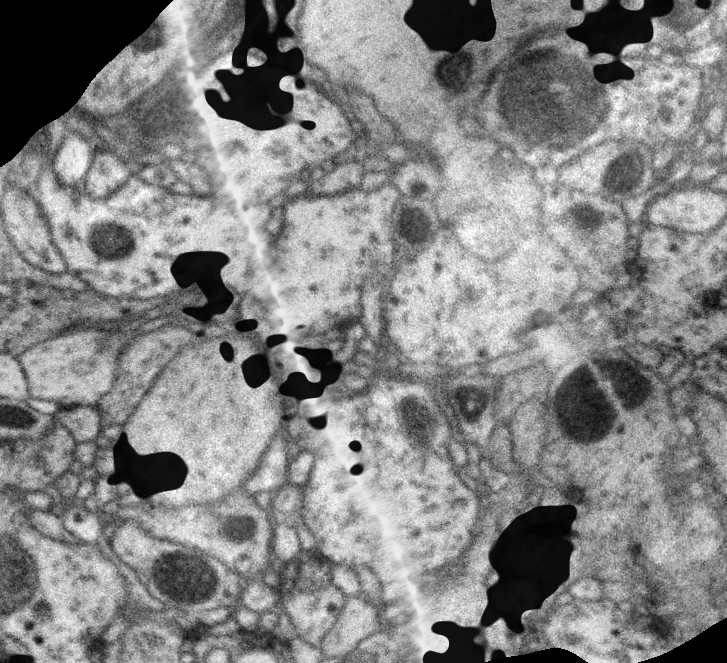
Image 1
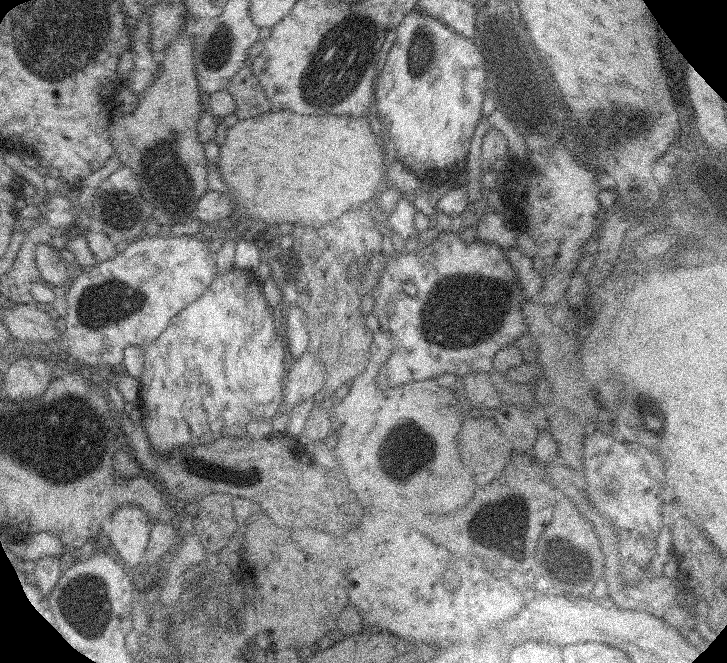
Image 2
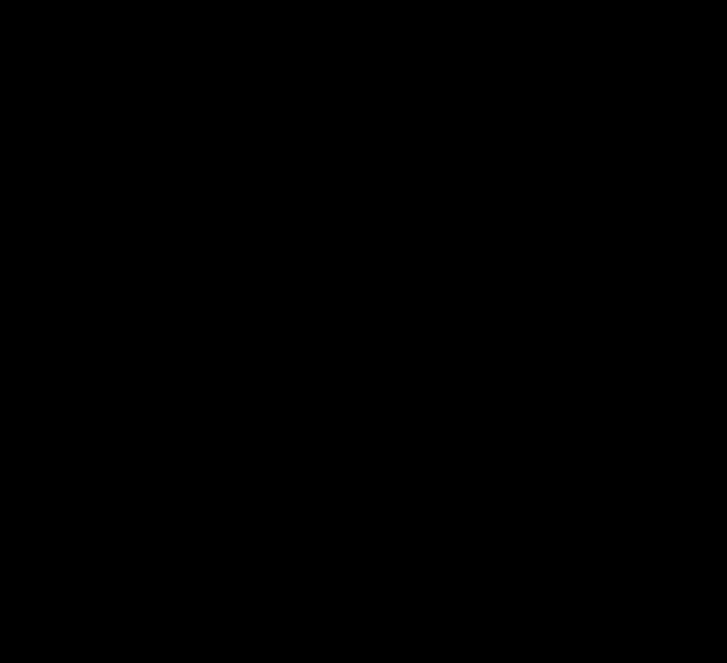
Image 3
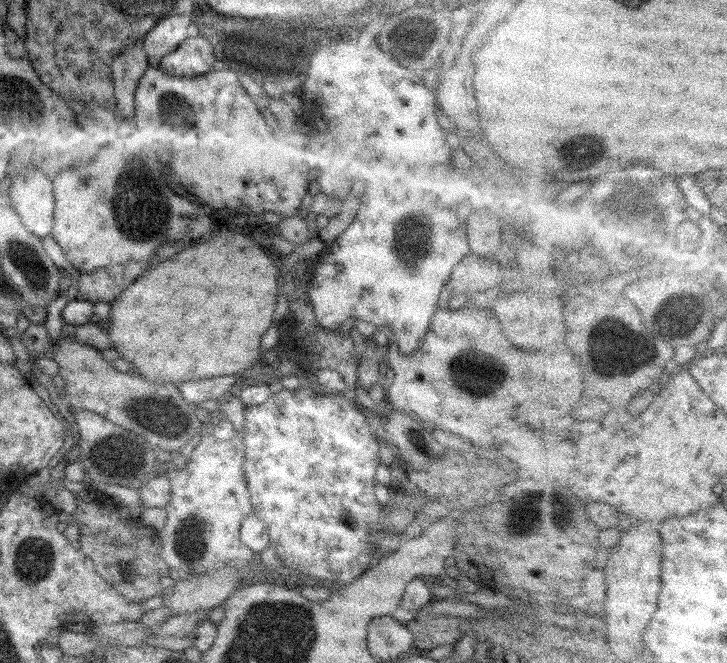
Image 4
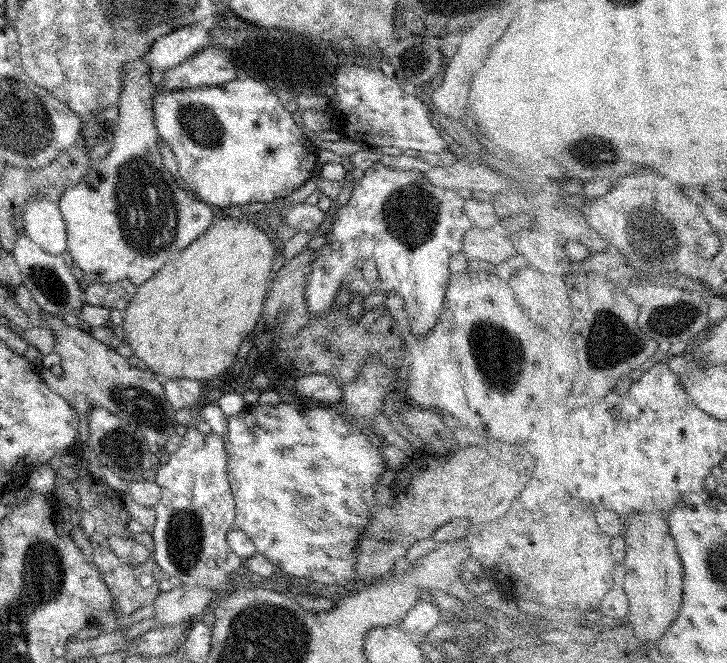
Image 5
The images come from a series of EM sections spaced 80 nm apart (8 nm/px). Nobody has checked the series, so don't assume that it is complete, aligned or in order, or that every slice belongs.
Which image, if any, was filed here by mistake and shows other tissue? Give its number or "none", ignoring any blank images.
none

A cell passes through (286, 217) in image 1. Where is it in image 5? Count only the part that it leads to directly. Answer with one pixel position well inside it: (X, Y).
(395, 225)

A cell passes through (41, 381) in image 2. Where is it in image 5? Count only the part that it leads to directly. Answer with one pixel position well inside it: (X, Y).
(197, 637)

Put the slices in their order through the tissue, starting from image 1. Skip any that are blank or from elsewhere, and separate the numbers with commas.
1, 4, 5, 2

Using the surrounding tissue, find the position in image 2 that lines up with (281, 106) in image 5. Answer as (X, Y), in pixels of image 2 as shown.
(479, 94)

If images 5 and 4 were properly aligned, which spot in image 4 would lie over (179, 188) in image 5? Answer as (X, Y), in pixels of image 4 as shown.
(176, 185)

